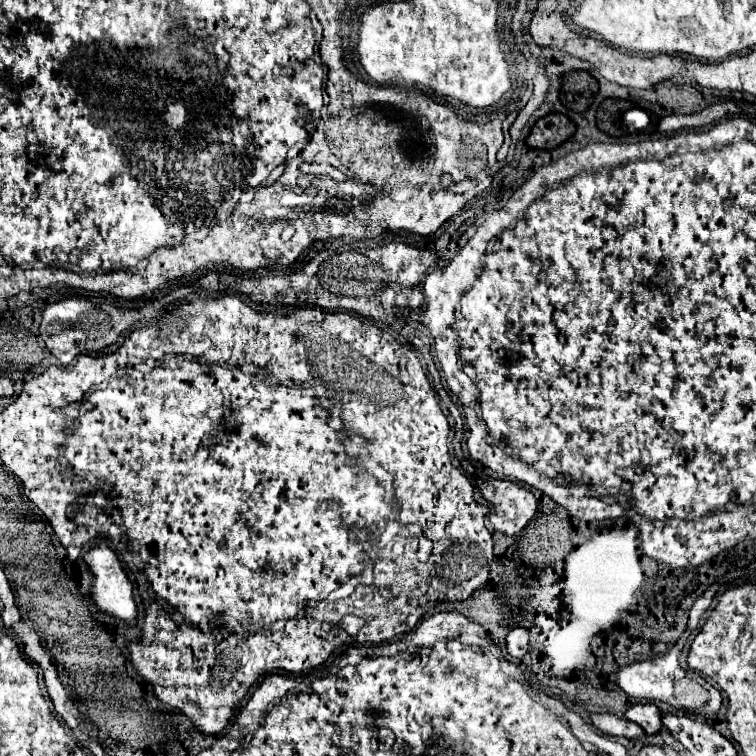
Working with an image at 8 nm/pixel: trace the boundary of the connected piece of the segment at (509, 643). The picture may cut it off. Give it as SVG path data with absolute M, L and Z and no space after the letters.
M514 628L506 636L506 650L512 658L522 658L528 652L528 630Z

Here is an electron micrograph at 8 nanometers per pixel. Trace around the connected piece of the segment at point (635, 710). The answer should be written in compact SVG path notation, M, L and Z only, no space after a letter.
M636 704L626 710L624 718L636 722L638 726L644 728L646 734L656 734L662 728L662 712L654 704Z

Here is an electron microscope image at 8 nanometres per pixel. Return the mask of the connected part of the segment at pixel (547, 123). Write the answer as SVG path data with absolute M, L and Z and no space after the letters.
M548 114L532 126L532 132L526 138L526 144L530 148L552 150L552 148L558 148L568 138L572 138L574 132L576 132L576 126L570 118L566 118L564 114Z

